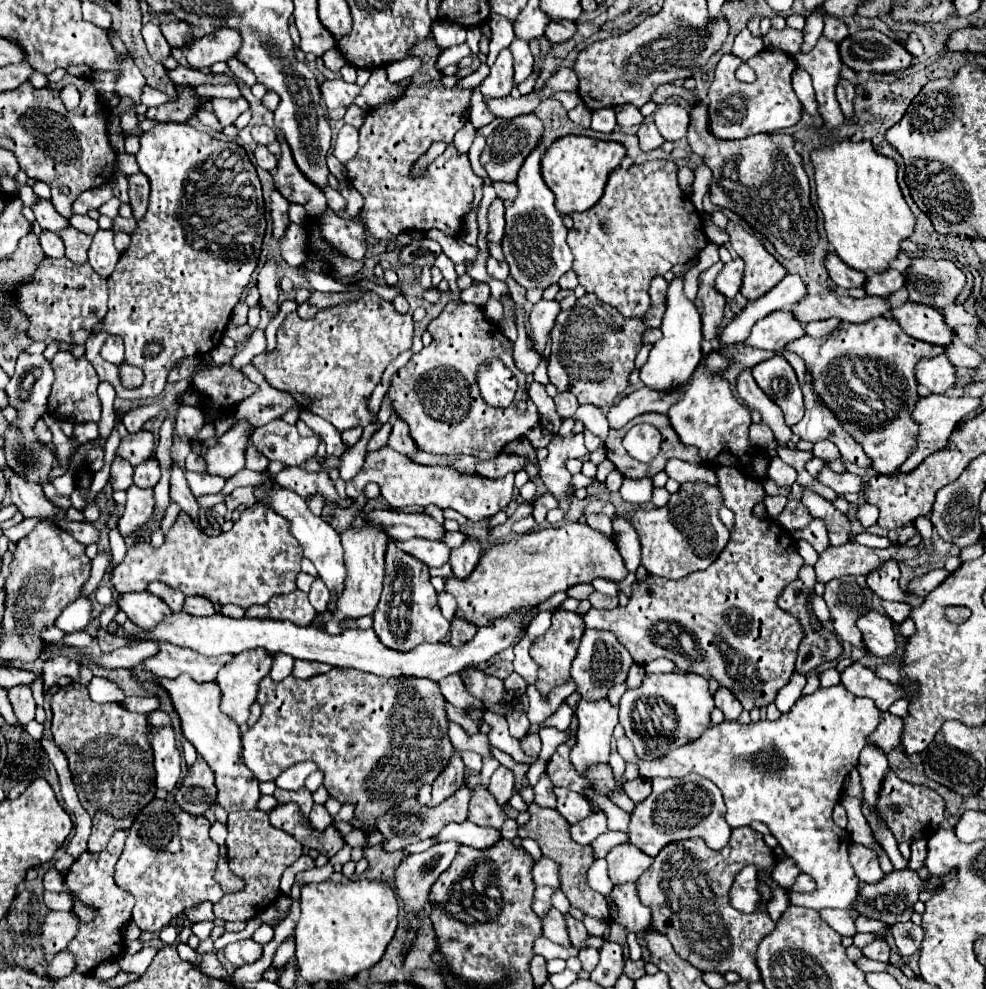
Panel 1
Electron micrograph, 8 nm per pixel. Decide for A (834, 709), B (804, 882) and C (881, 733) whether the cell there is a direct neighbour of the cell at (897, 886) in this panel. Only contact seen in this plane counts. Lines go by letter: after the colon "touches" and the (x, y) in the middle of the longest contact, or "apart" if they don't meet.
A: touches (858, 899)
B: apart
C: apart

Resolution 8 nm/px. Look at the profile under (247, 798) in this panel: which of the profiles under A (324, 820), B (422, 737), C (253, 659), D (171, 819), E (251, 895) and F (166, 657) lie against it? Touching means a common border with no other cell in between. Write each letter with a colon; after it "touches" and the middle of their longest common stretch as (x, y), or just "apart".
A: apart
B: touches (245, 763)
C: touches (221, 708)
D: apart
E: touches (242, 810)
F: touches (190, 678)

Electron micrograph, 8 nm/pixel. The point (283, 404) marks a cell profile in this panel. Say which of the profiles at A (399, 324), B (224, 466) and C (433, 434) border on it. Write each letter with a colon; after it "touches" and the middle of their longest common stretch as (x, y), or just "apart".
A: touches (276, 387)
B: touches (247, 419)
C: apart

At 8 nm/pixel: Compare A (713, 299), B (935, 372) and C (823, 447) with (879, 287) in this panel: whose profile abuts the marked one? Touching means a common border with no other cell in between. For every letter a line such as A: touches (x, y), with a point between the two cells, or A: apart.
A: apart
B: apart
C: apart

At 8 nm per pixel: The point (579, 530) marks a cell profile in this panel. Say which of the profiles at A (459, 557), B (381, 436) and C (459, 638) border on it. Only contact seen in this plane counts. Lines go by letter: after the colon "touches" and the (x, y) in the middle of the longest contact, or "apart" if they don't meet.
A: touches (471, 572)
B: apart
C: touches (466, 620)

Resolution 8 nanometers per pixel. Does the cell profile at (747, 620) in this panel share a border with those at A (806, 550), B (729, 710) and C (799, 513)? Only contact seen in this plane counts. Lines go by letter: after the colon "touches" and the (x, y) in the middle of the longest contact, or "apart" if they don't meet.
A: touches (799, 553)
B: touches (734, 694)
C: touches (783, 526)

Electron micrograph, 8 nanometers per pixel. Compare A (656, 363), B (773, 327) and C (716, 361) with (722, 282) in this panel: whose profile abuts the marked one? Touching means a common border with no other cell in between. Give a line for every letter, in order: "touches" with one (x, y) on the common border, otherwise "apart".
A: apart
B: apart
C: apart

